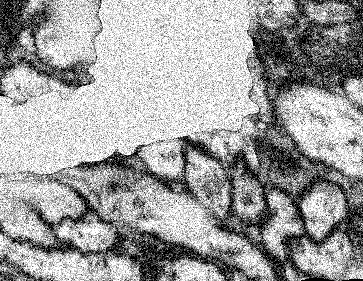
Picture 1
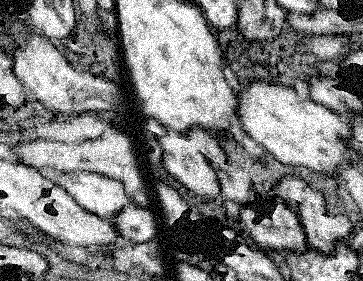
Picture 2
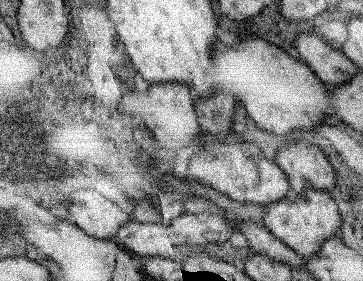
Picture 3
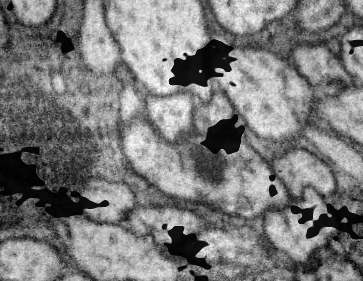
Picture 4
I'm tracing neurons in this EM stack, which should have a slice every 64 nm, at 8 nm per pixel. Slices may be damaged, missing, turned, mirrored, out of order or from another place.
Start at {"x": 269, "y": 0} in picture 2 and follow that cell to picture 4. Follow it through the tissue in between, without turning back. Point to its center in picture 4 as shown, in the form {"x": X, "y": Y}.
{"x": 323, "y": 4}

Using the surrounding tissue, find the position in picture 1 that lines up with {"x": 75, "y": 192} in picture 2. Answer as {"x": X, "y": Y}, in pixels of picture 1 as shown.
{"x": 47, "y": 204}

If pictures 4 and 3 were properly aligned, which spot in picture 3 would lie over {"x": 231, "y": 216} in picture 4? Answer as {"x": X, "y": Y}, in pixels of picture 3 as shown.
{"x": 226, "y": 199}

